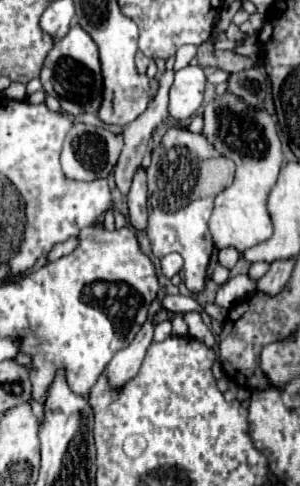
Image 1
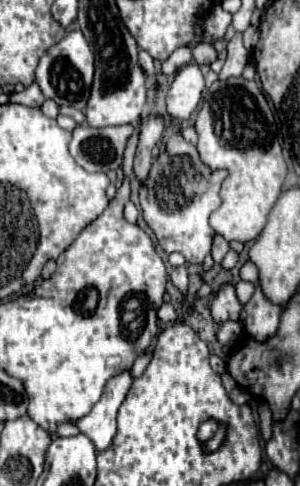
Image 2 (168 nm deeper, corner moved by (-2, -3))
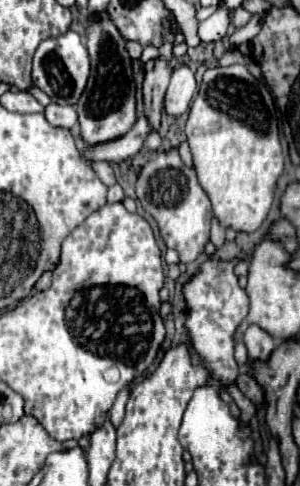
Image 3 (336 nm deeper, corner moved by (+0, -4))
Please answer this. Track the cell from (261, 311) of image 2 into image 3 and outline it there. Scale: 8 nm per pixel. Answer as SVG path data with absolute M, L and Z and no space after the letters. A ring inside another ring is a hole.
M255 326L245 330L243 342L247 346L249 360L259 360L259 362L267 362L269 356L273 354L273 350L277 348L277 340L267 336L267 332L263 332L261 328L255 328Z

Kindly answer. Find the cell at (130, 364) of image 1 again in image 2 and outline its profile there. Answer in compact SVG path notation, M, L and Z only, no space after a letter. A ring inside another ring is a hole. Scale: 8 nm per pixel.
M125 369L119 375L111 377L105 385L101 399L93 405L93 409L85 417L75 421L79 431L93 441L97 451L103 451L113 441L117 429L117 421L115 421L117 411L125 401L125 395L129 393L131 385L133 385L131 369Z

